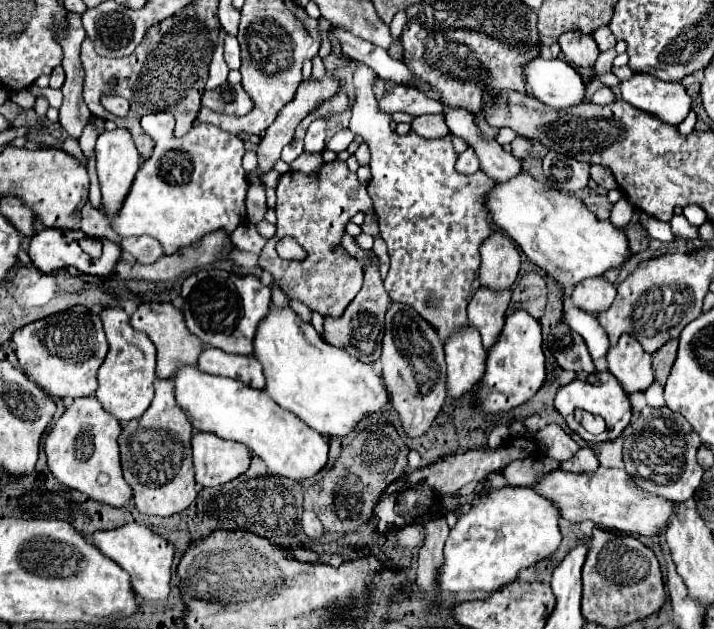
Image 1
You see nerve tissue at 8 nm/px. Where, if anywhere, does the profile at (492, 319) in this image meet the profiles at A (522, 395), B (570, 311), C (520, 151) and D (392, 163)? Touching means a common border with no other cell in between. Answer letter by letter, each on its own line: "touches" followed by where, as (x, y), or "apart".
A: touches (498, 334)
B: apart
C: apart
D: touches (468, 303)

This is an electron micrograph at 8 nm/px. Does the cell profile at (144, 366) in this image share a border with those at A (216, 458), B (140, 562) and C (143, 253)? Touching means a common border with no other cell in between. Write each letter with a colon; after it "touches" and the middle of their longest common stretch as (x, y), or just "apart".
A: apart
B: apart
C: apart

